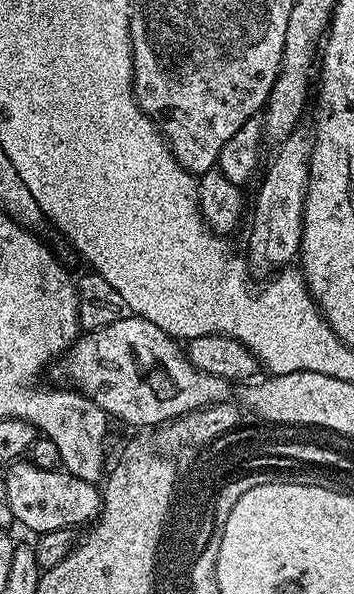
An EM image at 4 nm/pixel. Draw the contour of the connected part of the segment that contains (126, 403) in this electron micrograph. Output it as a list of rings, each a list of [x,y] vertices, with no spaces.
[[[133,315],[108,326],[83,332],[66,350],[65,361],[66,377],[70,380],[67,382],[73,388],[92,398],[111,418],[119,417],[130,425],[162,425],[173,417],[185,418],[195,411],[223,404],[232,388],[230,381],[198,370],[189,361],[183,346],[175,338],[160,331],[156,323],[148,323],[148,319]]]

